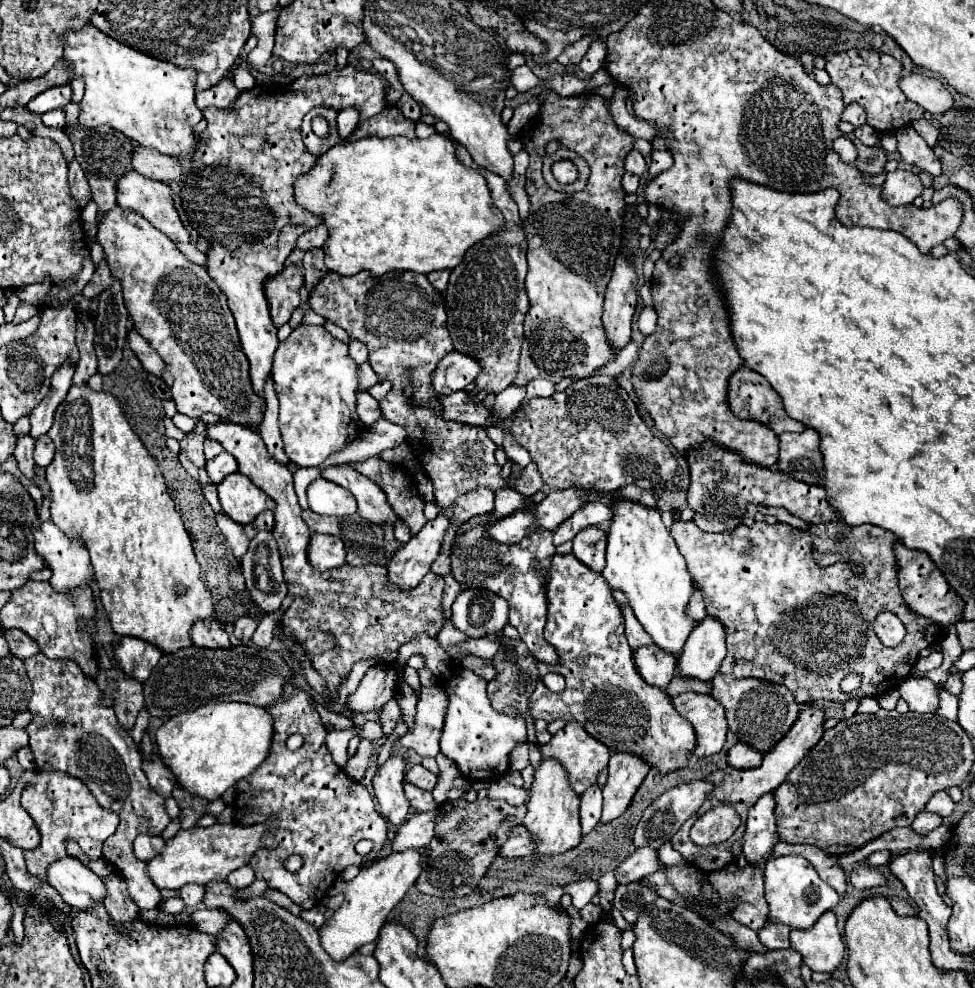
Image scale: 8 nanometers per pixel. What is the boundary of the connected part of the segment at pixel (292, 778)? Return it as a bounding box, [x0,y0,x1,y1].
[234,683,386,909]

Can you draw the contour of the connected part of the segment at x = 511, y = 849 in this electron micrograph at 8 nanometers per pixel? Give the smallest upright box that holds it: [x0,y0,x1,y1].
[500,825,536,857]

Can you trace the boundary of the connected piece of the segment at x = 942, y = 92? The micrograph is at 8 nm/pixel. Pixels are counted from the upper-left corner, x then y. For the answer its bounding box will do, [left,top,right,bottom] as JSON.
[898,75,954,115]

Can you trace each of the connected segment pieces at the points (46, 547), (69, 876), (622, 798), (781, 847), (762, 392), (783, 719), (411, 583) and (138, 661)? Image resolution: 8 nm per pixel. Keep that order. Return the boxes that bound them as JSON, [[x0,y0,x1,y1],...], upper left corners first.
[[34,523,92,593],[46,857,106,911],[600,753,650,823],[774,841,846,897],[728,367,806,435],[712,673,800,753],[388,513,450,589],[114,637,162,683]]

